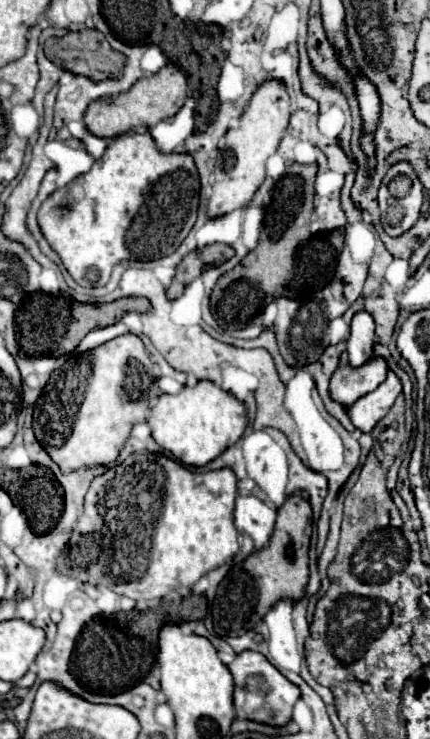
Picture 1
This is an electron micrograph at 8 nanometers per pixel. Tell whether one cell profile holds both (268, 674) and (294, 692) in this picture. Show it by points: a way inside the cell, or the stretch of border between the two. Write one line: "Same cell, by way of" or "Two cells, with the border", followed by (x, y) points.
Same cell, by way of (280, 688)

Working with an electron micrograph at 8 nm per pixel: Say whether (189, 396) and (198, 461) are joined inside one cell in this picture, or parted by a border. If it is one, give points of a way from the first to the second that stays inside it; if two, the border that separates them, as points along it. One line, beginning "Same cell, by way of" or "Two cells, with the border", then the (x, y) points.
Same cell, by way of (188, 429)

